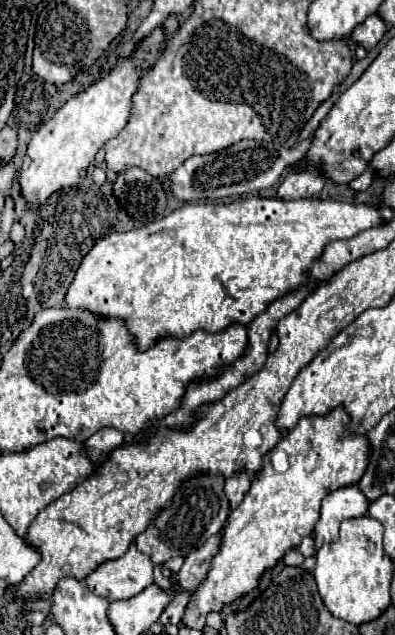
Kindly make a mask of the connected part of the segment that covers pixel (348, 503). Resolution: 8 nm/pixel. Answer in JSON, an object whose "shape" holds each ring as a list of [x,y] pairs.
{"shape":[[[356,485],[336,489],[330,495],[326,495],[322,499],[320,521],[316,523],[314,529],[316,551],[322,547],[322,543],[332,543],[338,539],[338,527],[342,521],[362,517],[366,513],[368,513],[368,501]]]}

